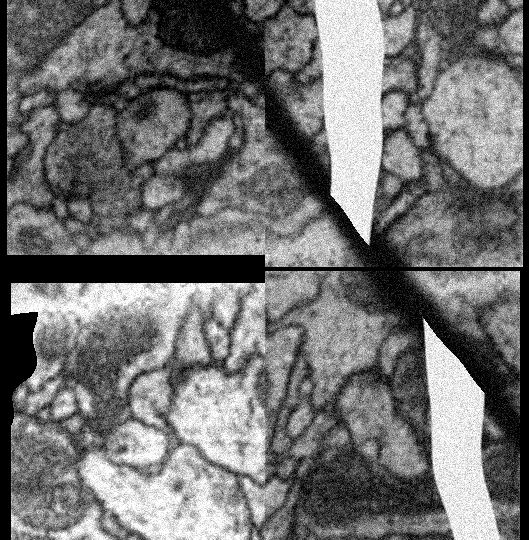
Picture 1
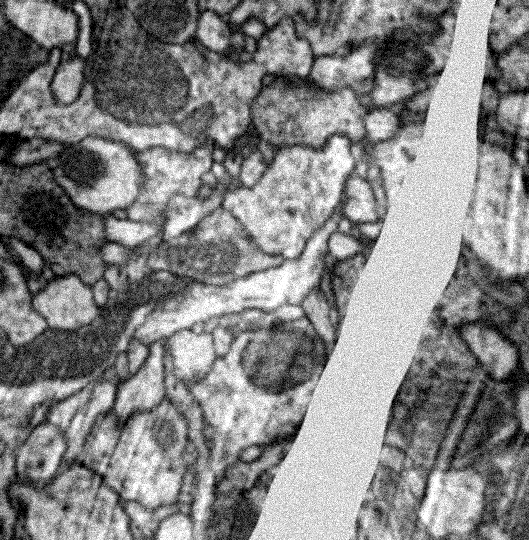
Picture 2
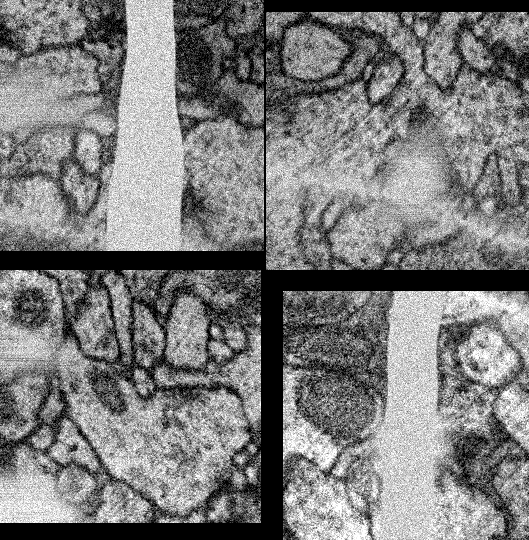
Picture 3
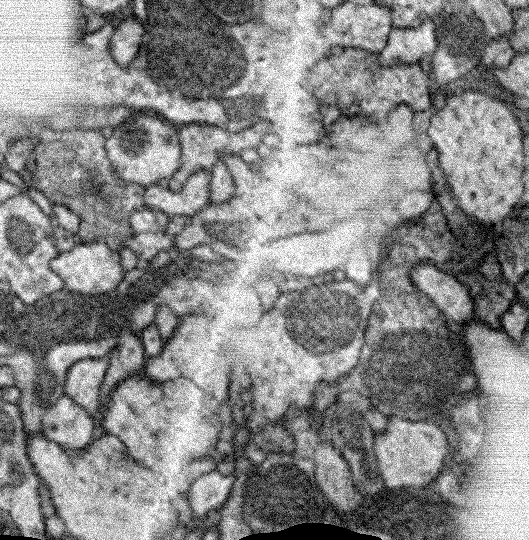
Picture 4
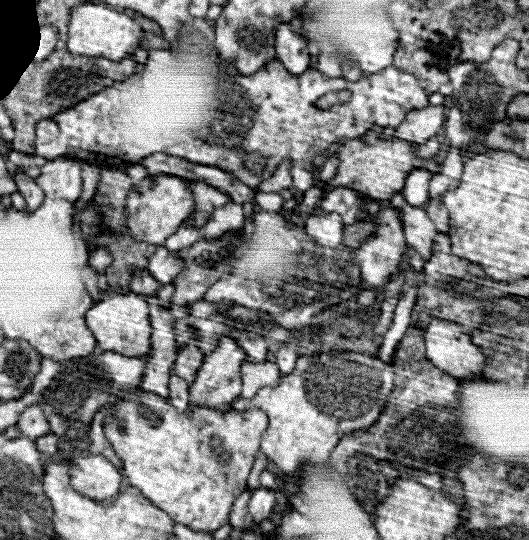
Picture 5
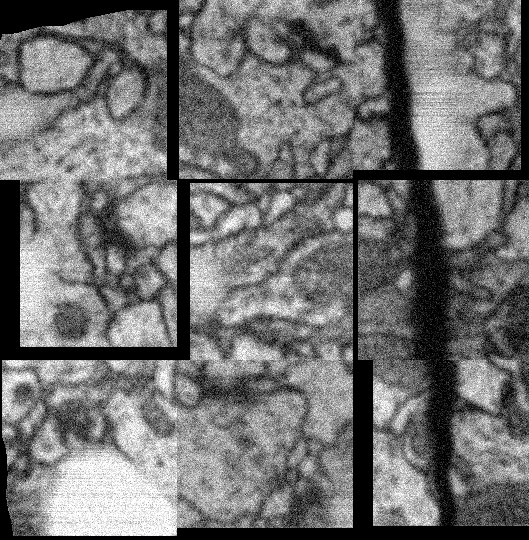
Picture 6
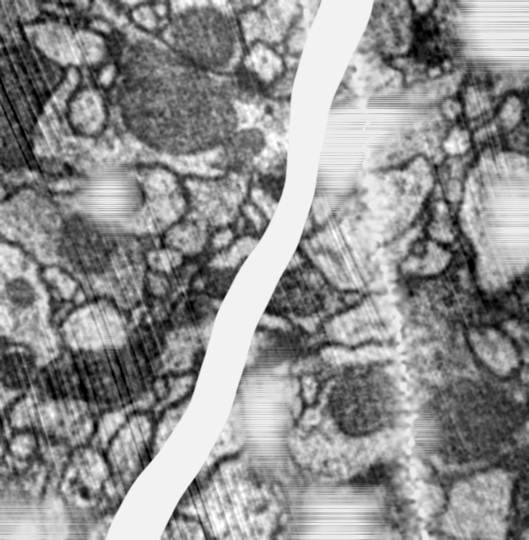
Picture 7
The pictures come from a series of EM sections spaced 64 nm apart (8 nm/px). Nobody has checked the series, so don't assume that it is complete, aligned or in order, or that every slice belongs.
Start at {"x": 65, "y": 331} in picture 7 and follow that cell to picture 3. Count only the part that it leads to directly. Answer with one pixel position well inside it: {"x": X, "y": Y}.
{"x": 95, "y": 327}

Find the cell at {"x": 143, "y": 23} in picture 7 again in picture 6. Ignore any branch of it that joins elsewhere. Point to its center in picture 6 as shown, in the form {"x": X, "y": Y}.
{"x": 157, "y": 20}

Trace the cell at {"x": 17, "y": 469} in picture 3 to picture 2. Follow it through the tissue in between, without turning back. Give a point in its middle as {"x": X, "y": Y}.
{"x": 77, "y": 523}

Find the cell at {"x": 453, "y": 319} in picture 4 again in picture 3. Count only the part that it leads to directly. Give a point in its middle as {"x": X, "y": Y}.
{"x": 485, "y": 359}

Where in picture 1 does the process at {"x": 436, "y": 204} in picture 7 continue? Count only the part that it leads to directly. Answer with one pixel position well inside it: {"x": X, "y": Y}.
{"x": 398, "y": 154}

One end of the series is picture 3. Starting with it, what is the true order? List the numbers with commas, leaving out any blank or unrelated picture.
3, 6, 5, 1, 4, 2, 7

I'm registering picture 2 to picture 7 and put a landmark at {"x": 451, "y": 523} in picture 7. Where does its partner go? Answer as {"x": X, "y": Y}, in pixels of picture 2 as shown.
{"x": 434, "y": 521}

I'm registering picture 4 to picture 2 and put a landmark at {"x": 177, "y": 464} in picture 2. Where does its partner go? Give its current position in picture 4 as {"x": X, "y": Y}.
{"x": 216, "y": 421}

